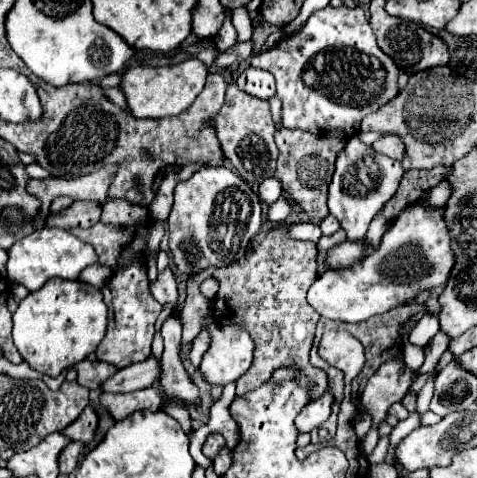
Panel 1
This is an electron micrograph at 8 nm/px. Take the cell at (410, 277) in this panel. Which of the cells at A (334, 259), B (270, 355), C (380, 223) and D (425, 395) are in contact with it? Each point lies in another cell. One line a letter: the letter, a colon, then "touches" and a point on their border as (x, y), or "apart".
A: touches (346, 267)
B: touches (308, 301)
C: touches (382, 235)
D: apart

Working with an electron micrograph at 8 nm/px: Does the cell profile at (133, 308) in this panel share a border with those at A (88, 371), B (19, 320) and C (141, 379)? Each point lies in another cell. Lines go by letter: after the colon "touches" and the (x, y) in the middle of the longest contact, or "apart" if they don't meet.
A: touches (108, 362)
B: touches (108, 321)
C: touches (134, 363)

